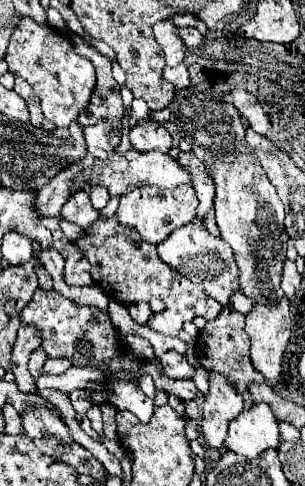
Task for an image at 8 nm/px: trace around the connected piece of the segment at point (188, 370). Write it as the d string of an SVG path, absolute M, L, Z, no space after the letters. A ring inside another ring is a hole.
M175 351L165 353L161 365L163 365L165 375L171 379L193 379L193 375L195 375L195 369L193 369L193 365L187 363L185 355L179 355Z

